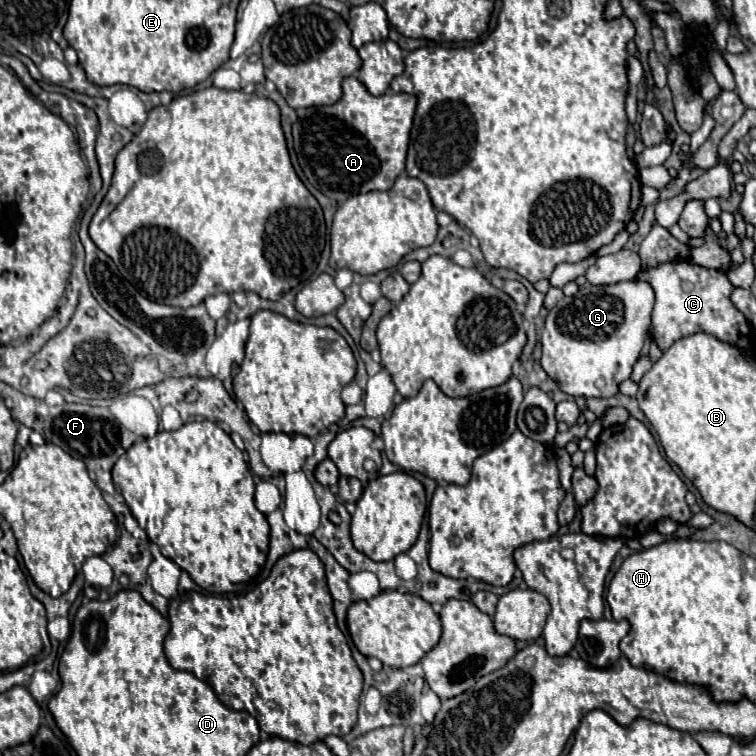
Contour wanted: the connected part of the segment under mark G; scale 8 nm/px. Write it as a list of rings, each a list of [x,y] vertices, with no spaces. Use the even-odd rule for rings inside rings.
[[[629,280],[619,282],[613,286],[581,286],[583,296],[571,296],[559,300],[547,314],[547,322],[541,334],[543,344],[543,358],[541,366],[543,370],[561,386],[563,392],[571,396],[609,396],[617,392],[617,384],[627,380],[631,376],[631,368],[635,360],[641,354],[643,342],[647,338],[649,326],[651,326],[651,310],[655,302],[655,294],[649,282],[643,280]]]

